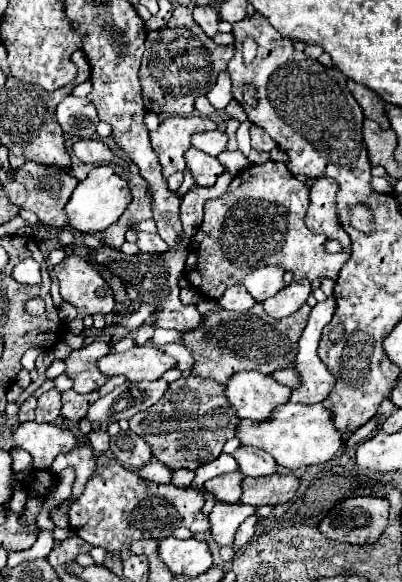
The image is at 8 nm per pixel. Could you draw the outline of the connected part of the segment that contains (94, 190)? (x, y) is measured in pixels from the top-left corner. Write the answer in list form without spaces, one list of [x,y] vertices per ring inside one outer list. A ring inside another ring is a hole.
[[[110,166],[92,168],[90,174],[86,176],[86,180],[82,180],[76,186],[76,190],[72,192],[72,196],[64,208],[64,212],[68,216],[66,228],[74,230],[74,232],[82,232],[82,234],[102,232],[122,216],[122,212],[126,210],[130,200],[132,200],[132,194],[128,190],[126,180],[122,180]]]

